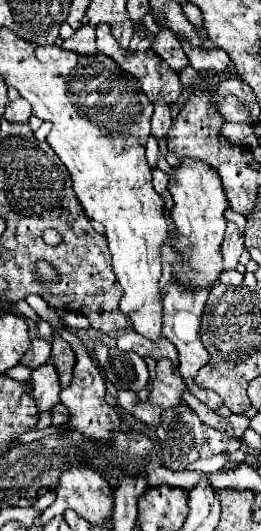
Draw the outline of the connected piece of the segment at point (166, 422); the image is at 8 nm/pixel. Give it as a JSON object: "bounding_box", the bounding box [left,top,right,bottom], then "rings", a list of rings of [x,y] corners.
{"bounding_box":[156,405,242,471],"rings":[[[178,405],[174,409],[166,409],[162,413],[162,423],[156,427],[156,437],[160,445],[160,457],[162,461],[172,469],[180,471],[186,463],[192,463],[196,459],[206,459],[212,455],[218,455],[222,451],[238,451],[242,441],[224,435],[222,431],[216,431],[200,421],[200,417],[188,407],[188,405]]]}

